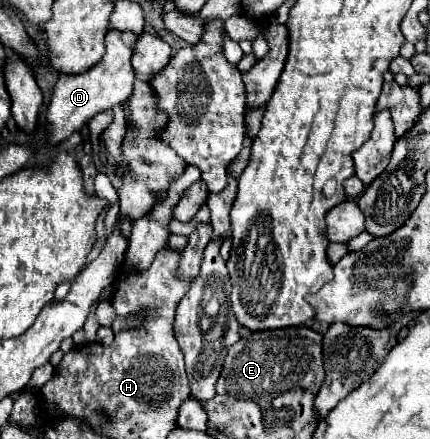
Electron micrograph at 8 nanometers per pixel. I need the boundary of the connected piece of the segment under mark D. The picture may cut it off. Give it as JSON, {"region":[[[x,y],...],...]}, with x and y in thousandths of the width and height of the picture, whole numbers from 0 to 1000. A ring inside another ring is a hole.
{"region":[[[253,68],[244,82],[244,123],[216,155],[207,155],[184,173],[151,173],[151,169],[137,173],[105,260],[105,301],[109,301],[105,319],[114,328],[128,333],[151,323],[170,301],[198,292],[216,264],[263,246],[267,237],[291,232],[305,219],[314,178],[305,150],[305,114],[314,105],[314,91],[319,82],[309,73]]]}

